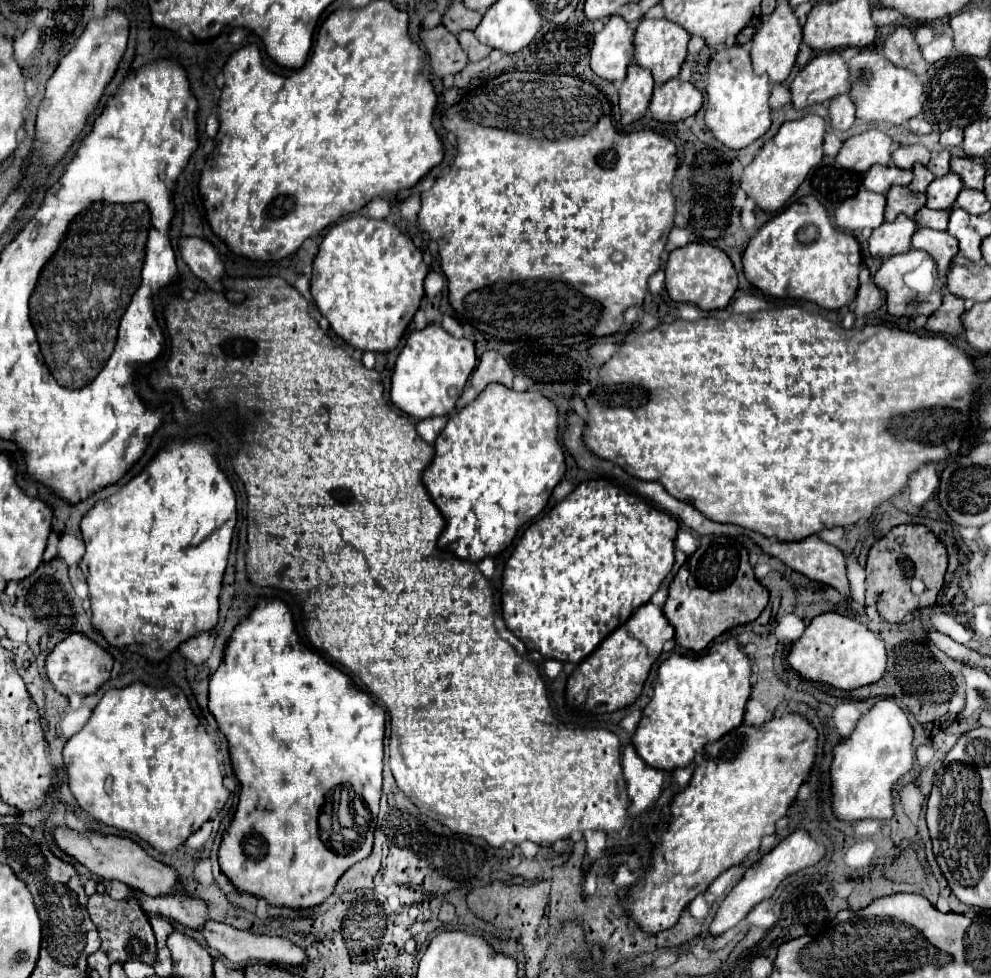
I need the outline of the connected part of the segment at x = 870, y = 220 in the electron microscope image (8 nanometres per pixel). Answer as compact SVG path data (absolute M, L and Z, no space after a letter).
M860 190L836 208L836 226L842 230L878 228L884 222L884 206L886 198L882 194Z

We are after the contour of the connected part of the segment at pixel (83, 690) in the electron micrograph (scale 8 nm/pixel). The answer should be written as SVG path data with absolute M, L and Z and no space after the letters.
M70 634L48 654L46 676L60 694L64 694L64 696L70 696L70 694L86 696L86 694L94 694L110 678L112 664L114 664L112 656L106 650L102 650L98 644L84 638L82 634Z

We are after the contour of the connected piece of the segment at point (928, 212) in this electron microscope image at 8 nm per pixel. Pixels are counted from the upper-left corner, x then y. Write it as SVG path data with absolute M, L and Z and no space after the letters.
M922 208L916 216L914 216L914 222L918 226L926 226L926 228L932 228L932 230L940 230L944 232L946 226L948 226L948 216L950 216L952 210L932 210L932 208Z

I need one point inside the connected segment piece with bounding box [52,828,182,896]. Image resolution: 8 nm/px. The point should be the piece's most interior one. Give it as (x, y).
(111, 857)

